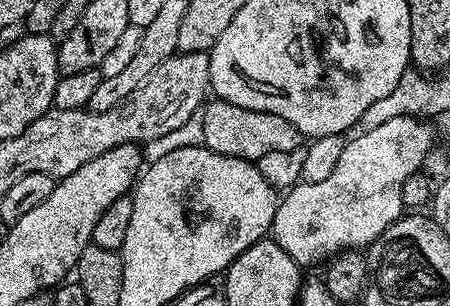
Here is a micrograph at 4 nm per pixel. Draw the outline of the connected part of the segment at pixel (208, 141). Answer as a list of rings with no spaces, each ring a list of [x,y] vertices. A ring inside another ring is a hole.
[[[213,97],[202,106],[200,112],[203,121],[203,144],[212,151],[255,161],[263,153],[275,153],[276,150],[295,149],[302,146],[303,137],[291,121],[275,113],[243,109],[227,101]]]

